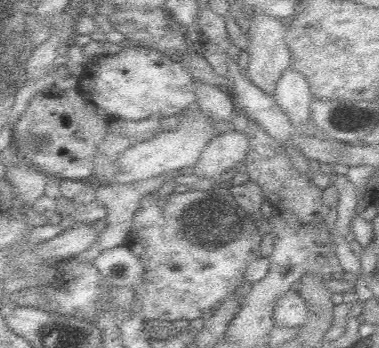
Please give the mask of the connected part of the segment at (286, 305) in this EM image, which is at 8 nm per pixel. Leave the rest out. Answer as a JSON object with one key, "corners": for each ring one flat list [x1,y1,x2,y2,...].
{"corners":[[295,289,281,294,276,301,273,312,275,326,291,332,299,327,307,317,308,311,305,300,296,292]]}

